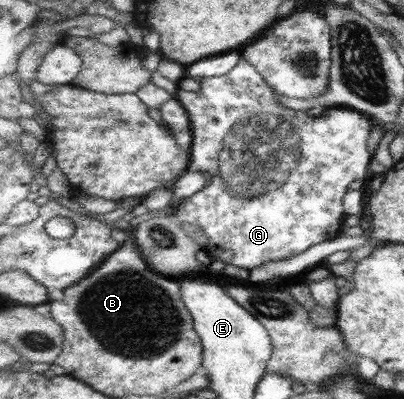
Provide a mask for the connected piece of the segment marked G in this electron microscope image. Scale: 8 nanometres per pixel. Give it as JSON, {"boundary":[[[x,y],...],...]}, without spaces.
{"boundary":[[[241,59],[227,75],[221,77],[202,78],[200,81],[200,90],[198,92],[185,91],[181,88],[177,89],[174,97],[177,98],[183,107],[187,110],[191,122],[191,146],[189,153],[191,154],[191,165],[189,169],[196,170],[197,173],[208,174],[208,184],[195,196],[191,196],[184,201],[181,209],[173,211],[174,218],[181,222],[187,222],[197,225],[207,235],[208,242],[204,250],[211,253],[215,259],[221,259],[229,265],[235,265],[242,269],[253,271],[265,263],[273,263],[273,261],[283,261],[291,259],[301,253],[305,253],[307,249],[313,248],[313,245],[322,241],[331,241],[341,236],[341,229],[344,227],[344,221],[347,214],[345,213],[344,197],[351,189],[353,181],[362,181],[369,173],[370,163],[373,161],[373,154],[369,151],[369,137],[371,137],[372,119],[366,115],[345,107],[335,107],[323,110],[321,116],[311,116],[305,111],[296,110],[289,106],[284,106],[279,100],[279,95],[264,79],[262,73],[251,62]]]}

